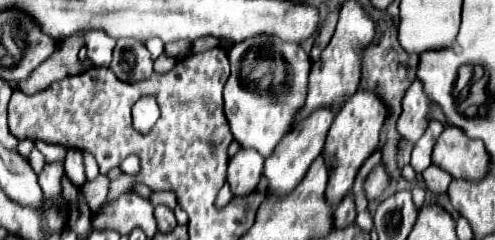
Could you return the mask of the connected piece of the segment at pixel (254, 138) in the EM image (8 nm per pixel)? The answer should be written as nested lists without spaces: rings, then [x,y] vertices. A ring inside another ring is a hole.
[[[268,35],[252,37],[252,39],[248,39],[248,49],[246,49],[246,41],[244,41],[244,43],[240,43],[242,47],[236,45],[228,51],[228,59],[230,59],[230,65],[234,65],[234,69],[232,69],[230,79],[226,81],[226,87],[224,87],[224,115],[228,119],[234,141],[238,141],[242,149],[256,149],[264,159],[270,157],[272,151],[276,149],[276,145],[294,129],[294,117],[302,109],[302,105],[306,103],[308,73],[310,73],[310,59],[306,57],[306,53],[300,53],[298,57],[284,61],[288,83],[278,93],[248,89],[244,83],[248,83],[248,79],[252,77],[250,75],[252,69],[270,63],[268,59],[256,57],[258,45],[268,43],[268,41],[270,41]],[[300,57],[304,57],[304,61],[300,61]],[[242,71],[246,71],[246,81],[242,81]]]

